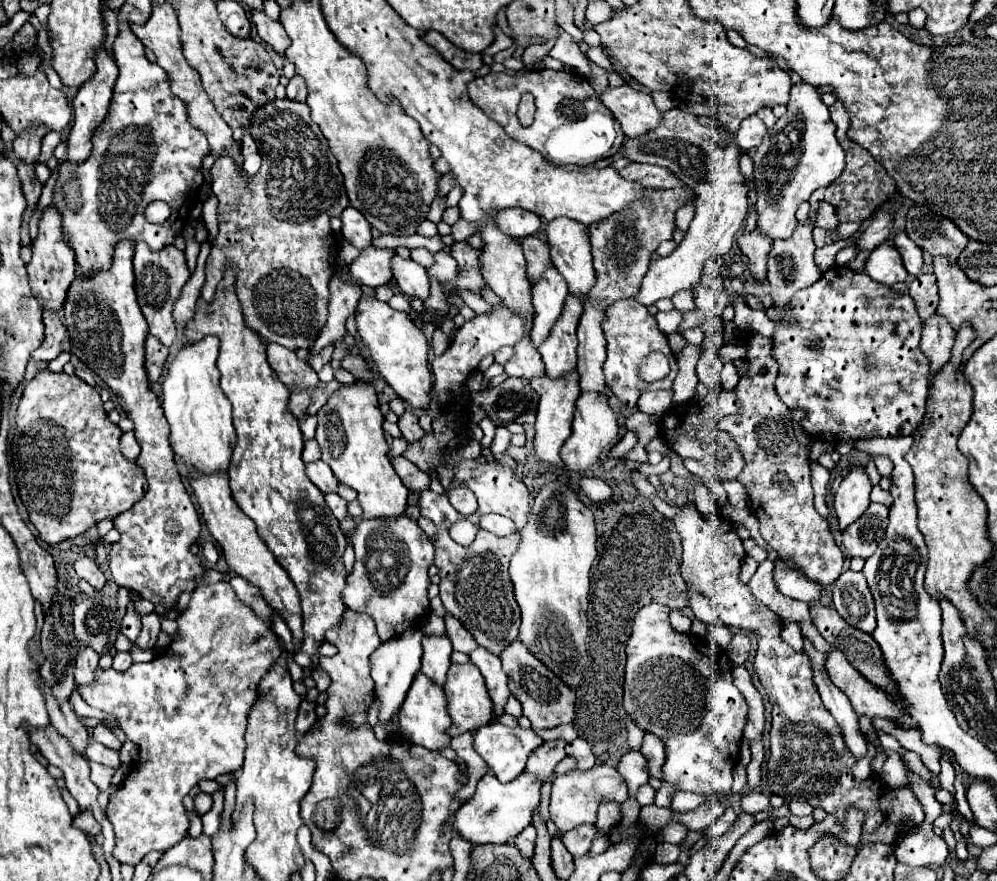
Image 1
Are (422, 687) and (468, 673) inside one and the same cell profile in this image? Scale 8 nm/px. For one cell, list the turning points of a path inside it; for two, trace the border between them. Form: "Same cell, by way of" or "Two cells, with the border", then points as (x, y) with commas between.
Two cells, with the border (443, 686), (444, 693), (446, 694), (447, 699), (447, 710), (451, 719), (451, 727), (448, 727), (447, 734), (451, 738)

